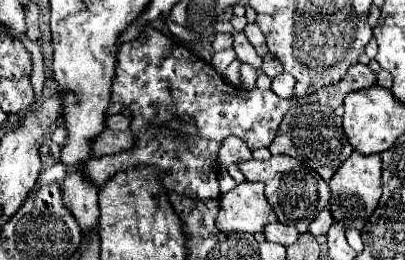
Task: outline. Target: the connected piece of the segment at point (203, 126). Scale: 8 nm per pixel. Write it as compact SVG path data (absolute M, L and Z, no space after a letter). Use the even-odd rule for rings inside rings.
M145 27L135 41L121 45L117 55L117 77L113 81L111 93L113 103L121 103L133 113L131 131L135 135L135 145L133 149L117 155L89 159L83 171L89 181L93 181L95 185L103 185L107 179L121 171L153 165L163 173L161 183L165 189L177 191L179 195L189 199L217 199L221 193L217 181L217 151L225 137L235 135L243 139L251 149L269 147L269 143L277 135L279 124L293 107L317 103L337 109L343 105L347 93L373 87L375 81L377 75L367 65L357 63L349 67L347 75L339 83L323 87L317 93L301 98L282 99L271 89L257 87L251 91L237 89L229 87L229 83L225 83L225 79L207 61L203 61L189 49L173 43L161 31ZM175 115L191 115L199 129L197 137L175 135L173 129L159 125L159 121L171 121L175 119ZM165 139L169 145L165 145Z

